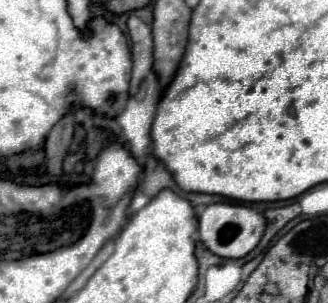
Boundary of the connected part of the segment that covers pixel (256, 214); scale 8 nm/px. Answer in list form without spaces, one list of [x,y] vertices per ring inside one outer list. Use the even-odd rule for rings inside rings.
[[[212,203],[200,215],[200,241],[202,245],[218,257],[242,259],[246,257],[262,239],[266,229],[266,219],[260,211],[236,203]]]

